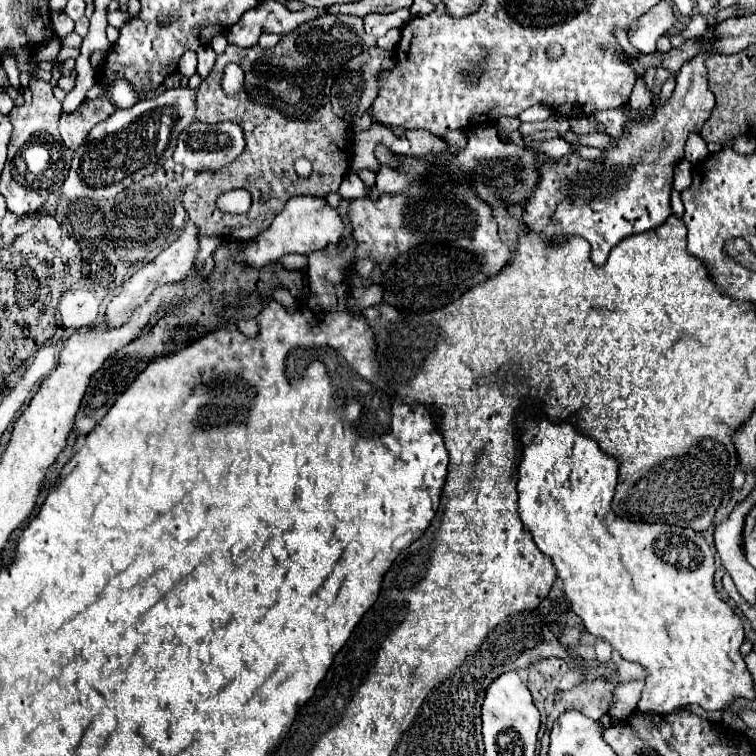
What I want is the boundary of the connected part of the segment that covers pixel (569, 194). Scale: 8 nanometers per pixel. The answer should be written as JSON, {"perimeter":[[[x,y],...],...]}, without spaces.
{"perimeter":[[[701,52],[701,56],[695,56],[681,66],[677,86],[667,104],[655,110],[651,122],[635,122],[633,126],[629,124],[623,138],[615,140],[615,148],[605,150],[605,158],[601,164],[591,164],[589,160],[581,160],[579,156],[547,160],[541,166],[541,180],[527,202],[527,212],[523,214],[523,222],[527,224],[527,228],[543,234],[545,240],[561,240],[565,234],[579,234],[591,244],[593,264],[603,266],[611,248],[623,238],[661,226],[661,222],[667,220],[667,216],[671,214],[669,194],[673,184],[673,166],[679,158],[683,158],[683,146],[689,132],[699,132],[715,106],[713,92],[709,92],[709,82],[705,80],[705,58],[707,52]]]}

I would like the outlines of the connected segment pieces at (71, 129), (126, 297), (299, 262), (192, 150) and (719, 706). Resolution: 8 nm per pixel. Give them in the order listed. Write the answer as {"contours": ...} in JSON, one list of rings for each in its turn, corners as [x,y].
{"contours":[[[[103,98],[103,100],[95,100],[91,104],[83,102],[75,112],[63,114],[61,122],[59,122],[59,132],[61,132],[65,146],[69,150],[77,150],[85,142],[93,124],[97,124],[99,120],[113,114],[113,110],[115,110],[115,106]]],[[[189,222],[189,226],[183,230],[183,234],[169,246],[165,248],[155,260],[147,262],[141,270],[137,270],[121,288],[121,292],[109,302],[107,306],[107,314],[105,314],[105,322],[99,326],[99,328],[117,328],[121,326],[125,320],[129,320],[129,316],[133,314],[133,308],[145,304],[145,300],[149,300],[149,296],[165,286],[165,284],[173,284],[173,282],[179,282],[183,280],[191,268],[193,268],[193,260],[195,260],[195,254],[197,254],[197,228],[193,222]]],[[[289,254],[289,256],[283,256],[283,258],[281,258],[281,264],[285,264],[285,268],[305,268],[307,256]]],[[[193,122],[185,132],[181,132],[177,140],[177,148],[173,152],[173,160],[181,166],[193,168],[193,170],[219,170],[227,164],[231,164],[245,148],[243,132],[237,124],[231,122],[219,122],[219,124],[203,124],[203,122]]],[[[523,404],[521,412],[517,414],[517,426],[521,428],[521,442],[523,442],[523,460],[517,468],[519,516],[523,520],[525,530],[531,532],[537,548],[543,554],[551,556],[553,566],[557,568],[557,576],[563,580],[563,590],[565,590],[567,598],[571,600],[571,608],[583,620],[587,632],[609,642],[613,646],[613,650],[617,650],[625,660],[639,662],[641,666],[647,668],[649,676],[645,678],[645,690],[643,690],[643,696],[641,696],[637,708],[647,714],[669,714],[677,706],[699,704],[703,710],[713,712],[713,710],[725,710],[725,706],[731,700],[735,700],[737,696],[753,698],[755,696],[753,678],[739,654],[739,644],[743,644],[743,640],[745,640],[743,624],[741,624],[739,616],[731,610],[731,606],[717,598],[717,592],[713,586],[713,574],[715,574],[713,562],[715,560],[713,560],[711,546],[703,540],[701,534],[697,534],[691,528],[679,528],[679,526],[665,524],[665,522],[631,522],[631,520],[617,516],[611,510],[611,500],[613,500],[613,492],[617,486],[617,460],[613,460],[613,456],[605,456],[605,452],[601,452],[601,448],[597,448],[597,440],[589,440],[589,436],[581,436],[581,432],[577,432],[577,428],[573,428],[573,424],[567,424],[567,420],[565,420],[565,424],[549,424],[549,420],[545,420],[545,416],[537,416],[537,412],[541,412],[541,404]]]]}

